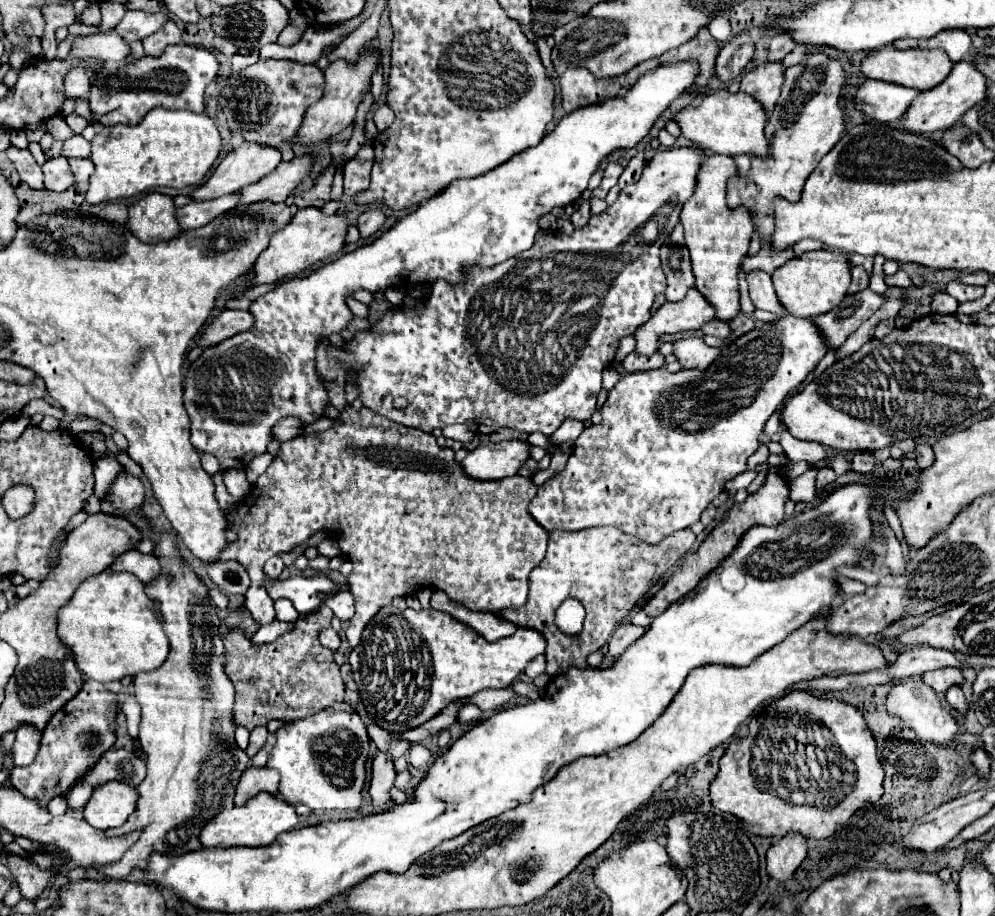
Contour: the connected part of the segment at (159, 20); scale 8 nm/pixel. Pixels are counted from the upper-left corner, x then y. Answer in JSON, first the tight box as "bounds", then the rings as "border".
{"bounds":[116,12,168,44],"border":[[[126,12],[126,16],[120,20],[120,26],[116,26],[116,32],[122,36],[126,44],[144,40],[146,36],[158,32],[168,22],[166,12],[148,14],[148,12]]]}

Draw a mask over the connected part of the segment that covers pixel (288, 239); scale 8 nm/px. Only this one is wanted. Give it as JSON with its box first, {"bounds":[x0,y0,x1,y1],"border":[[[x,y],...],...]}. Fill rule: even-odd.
{"bounds":[254,206,348,284],"border":[[[316,206],[300,208],[294,214],[292,222],[284,230],[276,232],[270,240],[270,246],[258,256],[258,260],[254,264],[254,274],[256,274],[254,282],[264,284],[264,282],[280,280],[280,278],[290,278],[320,260],[340,254],[346,246],[346,234],[348,234],[348,216],[346,214],[328,216]]]}

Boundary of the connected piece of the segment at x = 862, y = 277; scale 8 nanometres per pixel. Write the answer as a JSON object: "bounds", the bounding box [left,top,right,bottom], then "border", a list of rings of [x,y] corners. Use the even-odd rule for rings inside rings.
{"bounds":[848,266,868,294],"border":[[[852,266],[852,284],[850,284],[850,290],[848,294],[856,294],[860,290],[864,290],[868,286],[868,272],[864,272],[864,268],[860,266]]]}

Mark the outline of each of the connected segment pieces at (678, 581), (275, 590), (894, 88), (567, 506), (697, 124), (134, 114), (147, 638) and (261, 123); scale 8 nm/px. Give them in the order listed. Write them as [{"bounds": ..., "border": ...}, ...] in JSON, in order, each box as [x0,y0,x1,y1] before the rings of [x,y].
[{"bounds":[644,470,788,616],"border":[[[770,470],[770,472],[768,472],[768,478],[766,478],[766,482],[764,482],[764,486],[762,486],[758,492],[748,494],[748,498],[746,498],[746,502],[744,502],[742,506],[734,506],[734,508],[718,522],[718,526],[706,536],[706,540],[700,544],[700,548],[698,548],[696,552],[692,552],[692,554],[686,556],[686,560],[684,560],[682,566],[680,566],[680,572],[676,570],[676,572],[672,574],[672,578],[656,592],[656,596],[652,596],[652,598],[646,602],[644,610],[648,612],[648,616],[660,616],[670,604],[674,604],[674,602],[680,600],[684,594],[688,594],[690,590],[694,590],[696,584],[700,582],[700,578],[706,576],[710,570],[714,570],[714,568],[734,550],[734,546],[738,544],[740,536],[742,536],[748,528],[752,528],[752,526],[756,526],[756,524],[776,526],[776,524],[784,522],[784,502],[786,502],[786,500],[788,500],[788,484],[786,484],[782,472],[780,472],[780,470]]]},{"bounds":[266,574,336,614],"border":[[[316,574],[316,576],[292,576],[284,582],[272,582],[266,584],[266,590],[272,600],[278,598],[288,598],[292,600],[294,608],[298,614],[308,614],[314,612],[324,604],[324,598],[336,592],[336,582],[330,580],[326,574]]]},{"bounds":[854,80,918,124],"border":[[[866,80],[854,100],[856,108],[860,108],[868,118],[878,120],[882,124],[900,122],[904,112],[910,108],[912,100],[918,96],[914,88],[904,88],[900,84],[888,84],[880,80]]]},{"bounds":[528,314,832,544],"border":[[[786,314],[786,316],[778,318],[776,322],[760,324],[754,330],[736,338],[728,348],[722,350],[720,358],[706,370],[680,370],[676,374],[670,374],[664,368],[660,368],[660,370],[632,372],[632,374],[622,376],[622,380],[608,392],[606,404],[602,406],[602,422],[584,428],[584,432],[574,442],[574,454],[570,454],[566,468],[558,476],[554,476],[552,480],[548,480],[546,484],[542,484],[538,488],[536,498],[528,506],[530,514],[548,532],[552,532],[552,530],[570,530],[572,532],[572,530],[592,528],[592,526],[616,526],[622,532],[636,536],[648,544],[658,544],[658,540],[664,540],[672,532],[696,524],[700,520],[700,514],[706,510],[706,506],[724,490],[724,484],[746,470],[748,458],[758,450],[758,436],[762,434],[766,420],[778,410],[778,406],[784,402],[784,398],[808,378],[808,374],[816,368],[816,364],[822,360],[822,356],[826,356],[826,352],[830,352],[830,350],[832,348],[824,340],[824,334],[820,332],[820,328],[816,328],[816,324],[810,318],[798,318],[798,316]]]},{"bounds":[674,90,768,158],"border":[[[728,90],[704,92],[700,104],[686,106],[674,118],[682,128],[682,136],[692,140],[692,144],[700,144],[704,150],[726,156],[746,154],[750,158],[768,154],[768,138],[764,134],[768,112],[754,96],[748,96],[744,92],[738,94],[730,94]]]},{"bounds":[90,44,220,126],"border":[[[174,44],[164,50],[160,58],[144,56],[140,60],[132,60],[122,66],[116,74],[98,72],[98,78],[92,80],[90,90],[90,108],[98,122],[106,126],[126,124],[134,126],[154,108],[168,110],[188,110],[194,114],[204,112],[204,90],[206,86],[218,78],[220,62],[216,60],[212,50],[192,46],[192,44]]]},{"bounds":[58,570,168,684],"border":[[[104,570],[102,574],[84,580],[74,592],[72,600],[58,614],[58,636],[72,650],[76,664],[86,674],[86,678],[98,680],[102,684],[122,680],[124,676],[136,676],[140,672],[152,672],[168,658],[168,636],[164,636],[160,610],[148,598],[146,586],[130,572]]]},{"bounds":[220,60,324,148],"border":[[[266,60],[248,66],[242,74],[232,72],[228,84],[220,92],[220,108],[228,120],[228,128],[240,130],[244,140],[280,148],[284,140],[292,140],[304,122],[308,106],[324,94],[324,72],[316,64],[298,64],[294,60]]]}]

